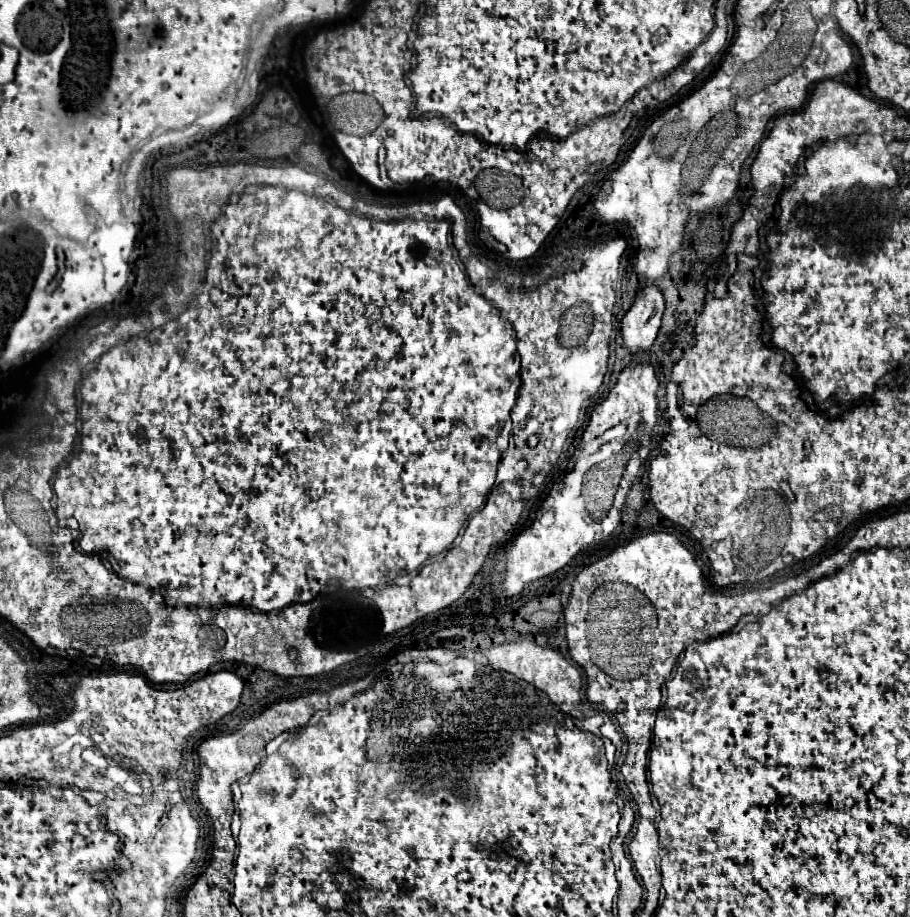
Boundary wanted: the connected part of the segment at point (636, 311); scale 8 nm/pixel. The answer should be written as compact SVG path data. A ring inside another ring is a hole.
M647 286L637 294L635 304L621 322L623 346L631 354L637 354L639 350L649 350L653 346L661 328L663 308L663 294L655 286Z

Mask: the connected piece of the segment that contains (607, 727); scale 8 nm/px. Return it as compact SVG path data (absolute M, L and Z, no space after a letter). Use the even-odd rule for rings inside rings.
M601 712L601 716L603 716L603 726L599 728L601 736L603 736L603 738L609 738L609 740L611 740L611 742L613 742L613 744L615 744L615 746L621 750L621 744L623 744L623 742L621 742L619 732L615 730L615 724L611 722L611 718L609 718L607 714L603 714L603 712Z

